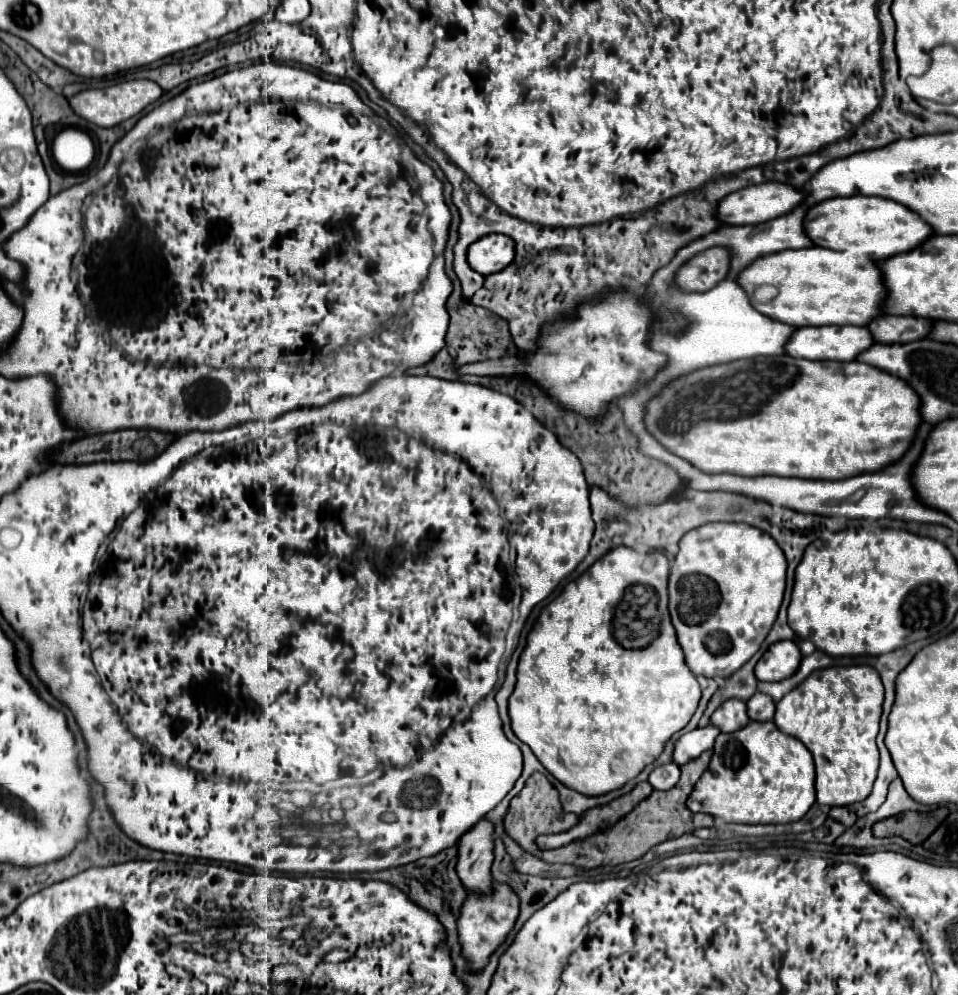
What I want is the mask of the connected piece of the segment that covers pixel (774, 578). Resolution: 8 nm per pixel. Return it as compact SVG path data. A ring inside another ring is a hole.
M711 523L683 535L675 557L675 567L671 565L669 575L669 613L677 629L679 645L685 651L685 663L695 675L729 677L757 653L777 619L785 593L785 571L785 555L773 537L745 523ZM717 631L729 637L729 647L725 653L711 653L705 647L705 637Z

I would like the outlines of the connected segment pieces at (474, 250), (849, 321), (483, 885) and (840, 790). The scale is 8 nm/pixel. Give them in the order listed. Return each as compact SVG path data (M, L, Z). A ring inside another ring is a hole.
M491 233L469 245L467 263L473 271L477 271L481 275L497 273L513 261L513 257L515 257L513 249L515 249L515 245L513 245L511 237Z
M805 247L805 249L785 249L779 253L769 253L755 263L749 263L737 277L737 283L749 295L751 305L781 323L793 327L807 327L807 325L867 325L873 317L879 315L879 305L885 297L885 285L881 279L881 271L873 261L859 261L851 253L831 251L823 247Z
M481 819L459 841L457 875L463 885L477 895L491 895L491 863L493 863L493 825Z
M869 665L857 667L829 667L813 671L799 687L789 691L779 703L775 711L775 725L785 735L799 739L813 755L815 761L815 789L817 801L829 807L845 807L869 797L873 783L877 779L879 767L879 751L875 745L875 737L879 731L883 705L883 683L877 671Z

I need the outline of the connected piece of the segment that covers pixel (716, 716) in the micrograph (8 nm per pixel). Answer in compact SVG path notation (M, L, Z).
M727 699L709 719L711 725L719 727L723 733L733 733L749 723L745 701L741 699Z

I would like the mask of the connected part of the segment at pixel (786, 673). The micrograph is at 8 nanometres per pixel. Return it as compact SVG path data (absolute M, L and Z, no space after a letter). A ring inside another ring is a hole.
M793 641L773 643L755 665L759 681L777 683L791 677L801 663L801 651Z

